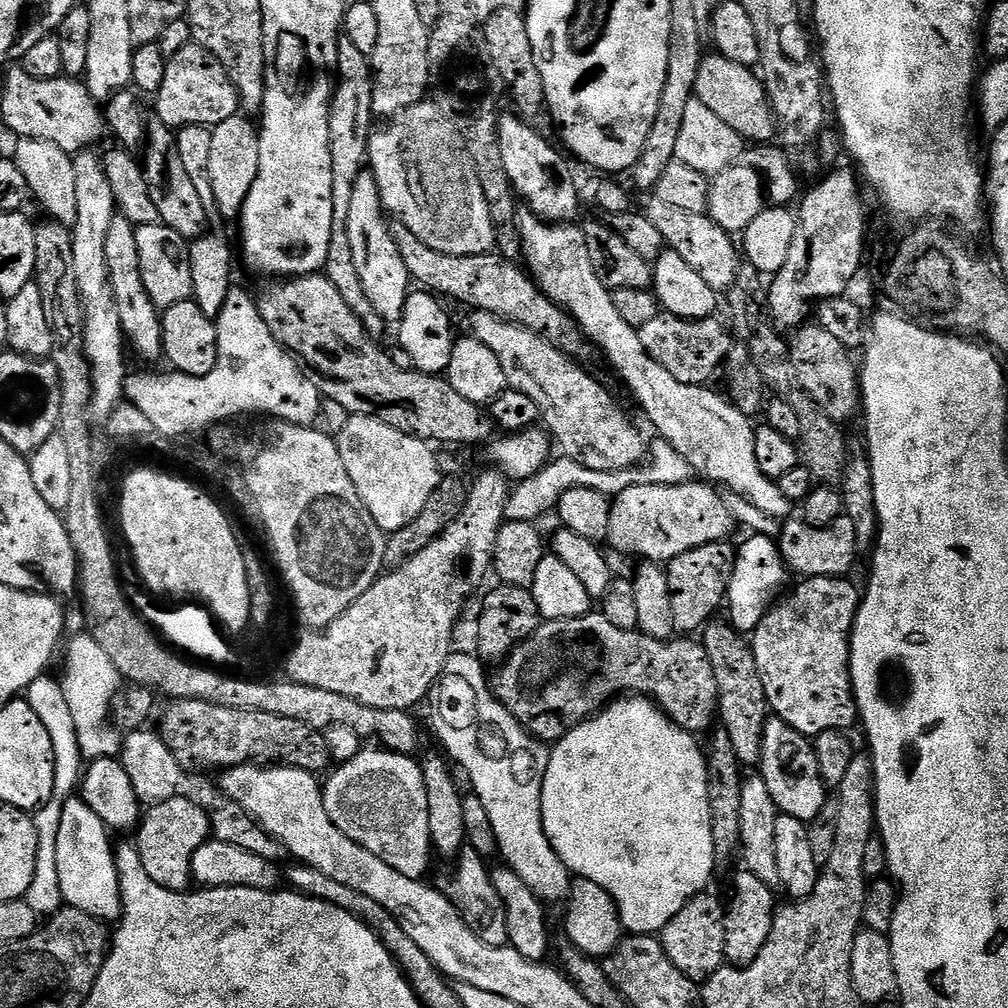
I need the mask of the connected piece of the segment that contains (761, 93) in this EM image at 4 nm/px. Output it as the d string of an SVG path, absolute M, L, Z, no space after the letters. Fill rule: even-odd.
M719 54L705 55L704 61L698 66L694 98L698 102L702 102L702 106L709 108L717 118L722 118L722 122L726 122L726 126L730 126L730 130L738 133L741 140L757 146L767 145L773 139L774 117L772 107L768 101L764 83L760 81L759 75L753 69L742 66L738 62L730 62L726 57Z

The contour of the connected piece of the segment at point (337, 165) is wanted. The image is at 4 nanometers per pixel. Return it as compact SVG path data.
M347 38L341 39L336 70L338 79L334 84L330 110L330 162L332 163L334 218L330 234L330 250L326 250L326 262L322 272L330 282L334 282L338 294L342 294L346 306L354 310L354 314L362 322L368 335L380 338L386 328L386 321L380 317L378 310L374 310L374 306L370 306L370 298L366 298L366 290L362 290L362 278L358 278L358 270L354 267L354 253L350 251L350 234L346 234L346 217L350 210L354 182L358 182L358 174L365 171L368 159L368 138L374 131L370 57L362 54L362 50L354 46L354 42L350 42Z

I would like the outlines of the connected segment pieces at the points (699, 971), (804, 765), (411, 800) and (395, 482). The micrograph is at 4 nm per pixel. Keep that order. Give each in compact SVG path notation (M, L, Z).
M705 890L689 898L686 906L682 906L682 910L678 910L678 914L674 914L674 918L670 918L670 922L666 922L666 926L658 933L666 958L670 958L670 962L674 962L674 966L678 966L686 978L697 982L707 980L726 964L725 905L710 893L711 891Z
M775 714L769 715L762 734L758 775L770 789L770 798L774 798L776 809L790 818L798 818L806 825L816 819L830 797L830 789L824 785L822 770L818 766L815 743L809 737L798 734L794 726L782 722L782 718Z
M362 750L345 764L339 765L335 769L337 772L328 781L326 779L323 781L326 814L330 814L330 822L334 822L334 826L338 826L338 830L342 830L342 834L346 834L346 838L358 842L358 846L370 850L370 854L374 854L377 858L382 858L382 862L386 862L386 866L394 866L394 870L398 870L398 874L406 874L406 878L419 880L425 875L423 872L427 870L428 863L434 860L434 849L430 838L430 806L426 802L426 782L422 778L422 770L419 763L415 759L412 761L413 757L411 755L402 752L389 752L387 750L376 751L380 752Z
M349 415L346 426L338 433L338 443L342 462L346 462L346 474L350 474L354 490L358 490L358 498L362 498L366 510L370 510L385 534L414 522L430 494L440 485L442 473L437 453L432 453L425 441L394 430L394 426L386 426L378 418Z

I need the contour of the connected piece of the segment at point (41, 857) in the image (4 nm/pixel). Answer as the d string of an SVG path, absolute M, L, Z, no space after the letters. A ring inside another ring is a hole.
M51 675L39 676L29 686L24 699L34 714L41 719L42 724L49 731L50 740L54 745L55 780L54 794L43 807L37 809L34 819L38 830L38 859L35 862L34 881L25 896L28 905L40 916L49 916L63 907L61 886L58 885L57 842L58 829L61 826L62 806L81 785L84 773L84 759L81 748L78 746L77 727L71 717L70 706L67 705L66 696L62 693L59 681Z

